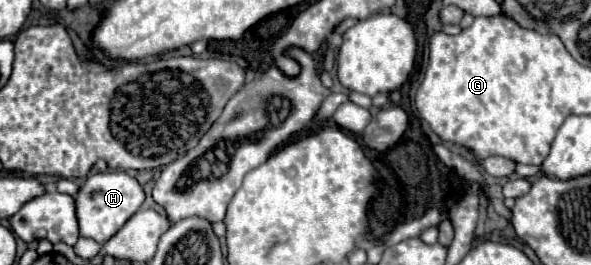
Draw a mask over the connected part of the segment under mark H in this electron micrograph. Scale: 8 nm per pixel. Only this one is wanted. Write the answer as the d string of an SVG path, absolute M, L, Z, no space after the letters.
M95 173L81 183L73 199L79 219L79 235L103 245L141 207L141 203L145 201L145 193L137 179L129 177L127 173Z

